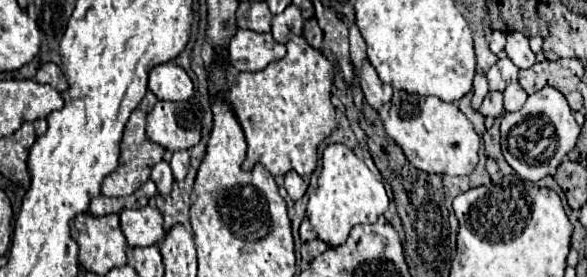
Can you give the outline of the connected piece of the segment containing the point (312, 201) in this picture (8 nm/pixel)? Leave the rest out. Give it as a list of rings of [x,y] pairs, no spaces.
[[[327,145],[321,157],[321,173],[319,187],[309,197],[307,217],[315,227],[319,239],[327,245],[337,247],[343,245],[349,237],[349,231],[357,223],[375,223],[379,215],[383,215],[389,207],[389,197],[385,193],[385,185],[379,177],[375,177],[369,167],[345,145]]]

